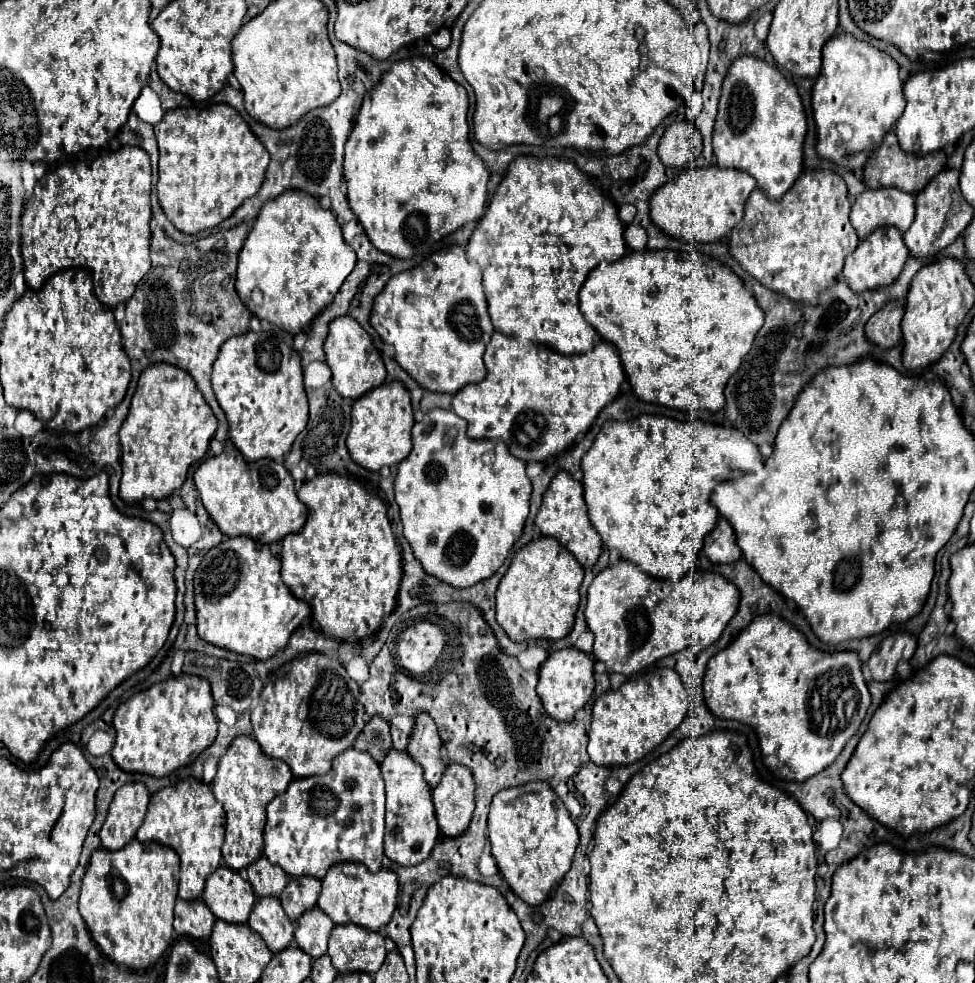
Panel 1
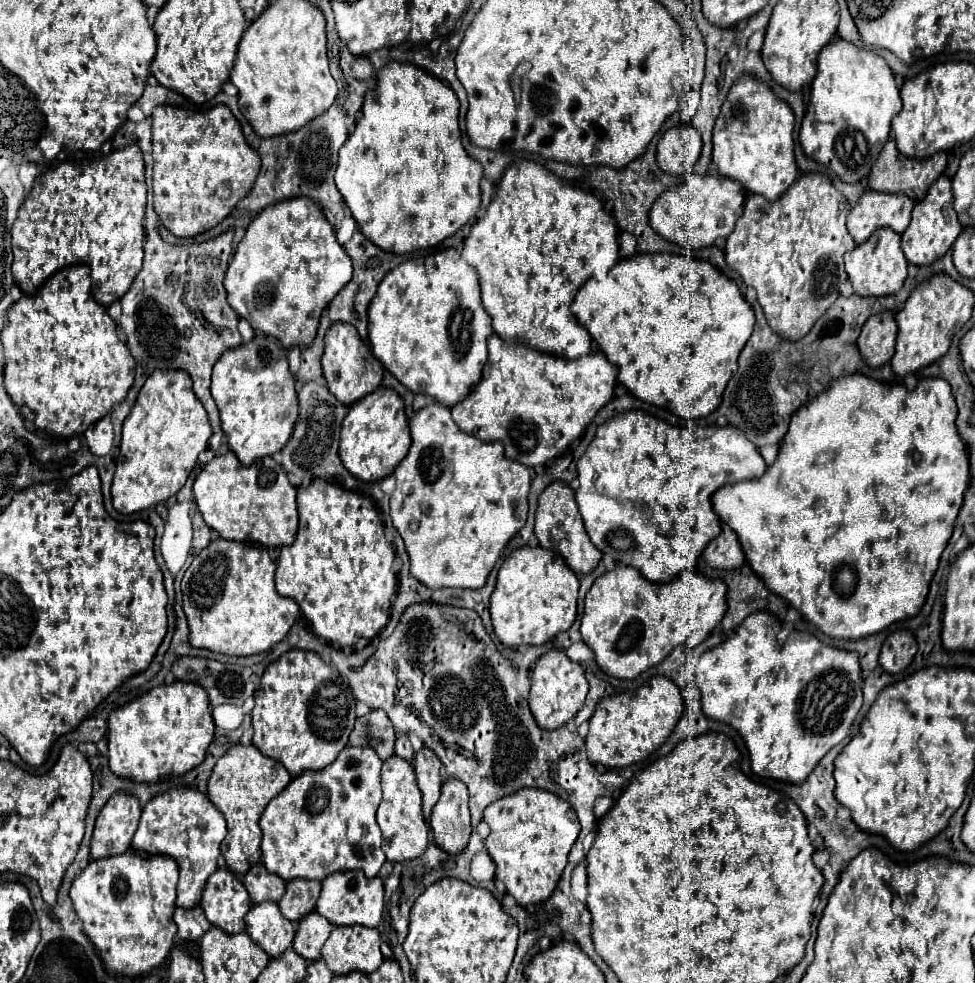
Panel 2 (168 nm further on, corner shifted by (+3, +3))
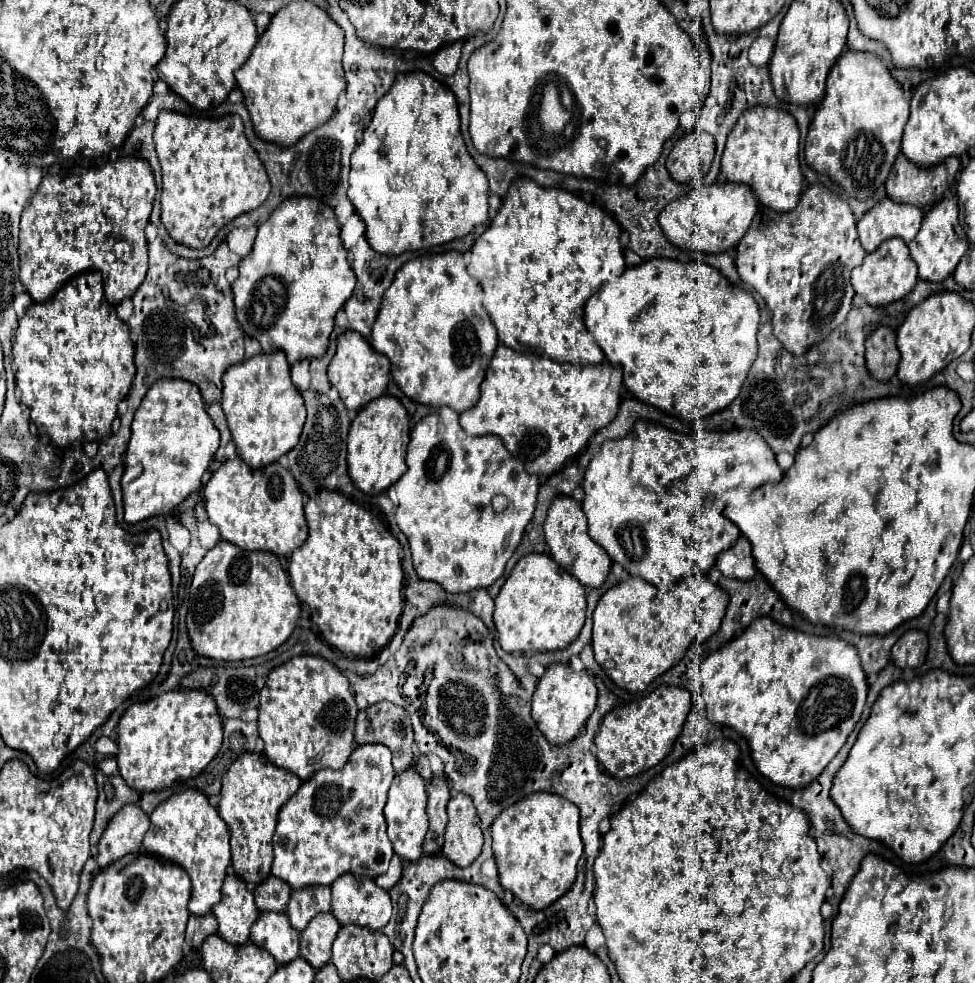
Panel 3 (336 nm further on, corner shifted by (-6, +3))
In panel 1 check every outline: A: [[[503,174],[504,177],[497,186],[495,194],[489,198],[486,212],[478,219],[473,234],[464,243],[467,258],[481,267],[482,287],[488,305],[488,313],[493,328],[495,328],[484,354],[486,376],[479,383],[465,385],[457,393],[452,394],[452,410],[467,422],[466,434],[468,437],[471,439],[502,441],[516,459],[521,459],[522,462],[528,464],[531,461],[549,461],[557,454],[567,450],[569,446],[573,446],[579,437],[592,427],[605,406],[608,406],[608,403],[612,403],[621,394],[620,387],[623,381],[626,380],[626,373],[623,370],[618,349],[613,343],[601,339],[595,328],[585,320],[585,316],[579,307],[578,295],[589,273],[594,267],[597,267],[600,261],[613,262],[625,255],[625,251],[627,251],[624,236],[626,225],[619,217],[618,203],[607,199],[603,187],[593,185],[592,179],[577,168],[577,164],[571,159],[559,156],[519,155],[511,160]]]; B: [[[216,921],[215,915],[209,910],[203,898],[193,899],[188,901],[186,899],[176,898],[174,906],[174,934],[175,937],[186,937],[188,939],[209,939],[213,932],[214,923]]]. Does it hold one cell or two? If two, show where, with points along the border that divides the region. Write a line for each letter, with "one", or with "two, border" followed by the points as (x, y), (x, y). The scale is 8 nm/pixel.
A: two, border (495, 331), (533, 340), (565, 354), (580, 353), (600, 339)
B: one

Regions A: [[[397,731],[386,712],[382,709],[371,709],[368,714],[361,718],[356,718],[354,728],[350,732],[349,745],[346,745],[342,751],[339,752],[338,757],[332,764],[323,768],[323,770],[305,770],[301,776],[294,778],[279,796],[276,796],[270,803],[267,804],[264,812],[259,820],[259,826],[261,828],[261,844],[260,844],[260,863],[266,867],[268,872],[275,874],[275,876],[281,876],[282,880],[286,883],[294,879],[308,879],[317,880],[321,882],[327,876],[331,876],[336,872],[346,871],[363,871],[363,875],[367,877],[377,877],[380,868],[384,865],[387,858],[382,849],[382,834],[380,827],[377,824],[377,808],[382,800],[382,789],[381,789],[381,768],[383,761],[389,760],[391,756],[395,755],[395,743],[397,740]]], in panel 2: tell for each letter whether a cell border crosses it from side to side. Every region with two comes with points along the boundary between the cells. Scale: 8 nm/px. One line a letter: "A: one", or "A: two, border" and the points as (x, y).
A: two, border (349, 745), (367, 745), (382, 761)

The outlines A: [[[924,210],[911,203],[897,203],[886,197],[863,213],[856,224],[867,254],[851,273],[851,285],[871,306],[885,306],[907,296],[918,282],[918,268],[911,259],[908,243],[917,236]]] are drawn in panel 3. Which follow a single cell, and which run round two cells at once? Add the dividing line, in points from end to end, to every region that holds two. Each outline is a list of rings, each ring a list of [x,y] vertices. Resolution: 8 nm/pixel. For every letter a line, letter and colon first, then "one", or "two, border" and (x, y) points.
A: two, border (907, 243), (898, 236), (891, 237), (885, 239), (873, 251), (867, 253)

